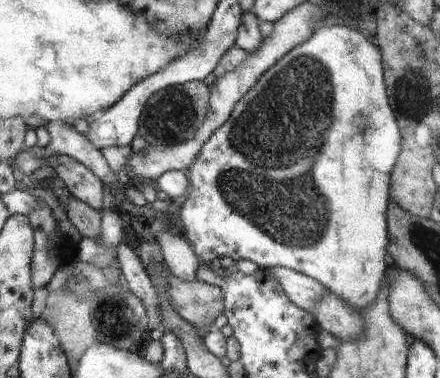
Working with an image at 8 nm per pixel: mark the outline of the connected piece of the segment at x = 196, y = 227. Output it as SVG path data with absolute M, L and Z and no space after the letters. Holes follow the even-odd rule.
M344 25L325 26L310 39L294 46L282 59L271 65L256 83L236 103L225 121L200 148L187 171L190 186L178 211L179 225L188 237L200 266L210 268L216 257L232 257L236 262L250 259L260 268L290 268L320 282L324 287L358 311L372 306L379 297L388 271L390 235L387 227L387 206L390 195L391 171L401 152L401 133L390 107L384 83L381 51L364 33ZM356 119L366 119L364 127L352 125Z

